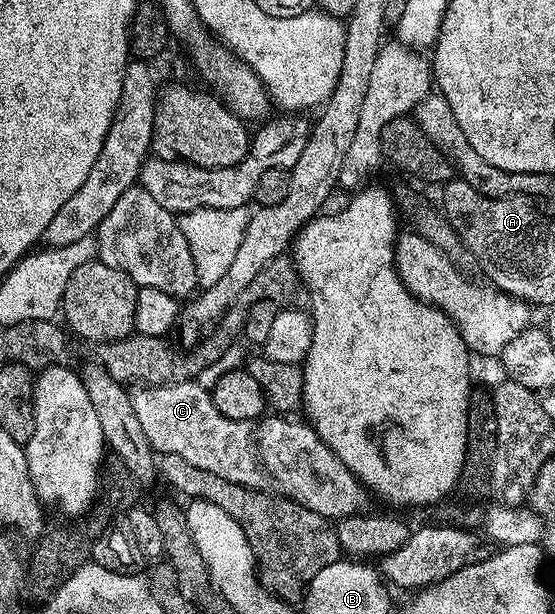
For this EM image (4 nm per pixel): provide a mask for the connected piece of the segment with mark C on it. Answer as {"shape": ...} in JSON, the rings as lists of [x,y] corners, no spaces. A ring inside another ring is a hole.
{"shape":[[[198,381],[164,382],[162,387],[143,385],[131,395],[133,409],[141,420],[141,429],[149,437],[151,447],[160,456],[185,457],[189,465],[217,473],[225,481],[233,481],[242,487],[258,488],[265,472],[255,450],[255,431],[251,423],[238,423],[225,417],[213,405],[211,393]]]}

